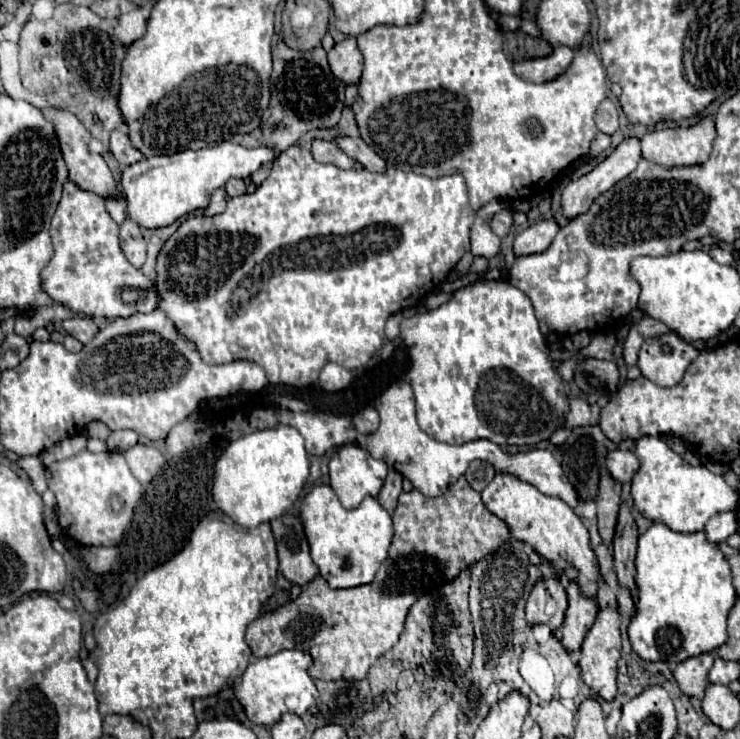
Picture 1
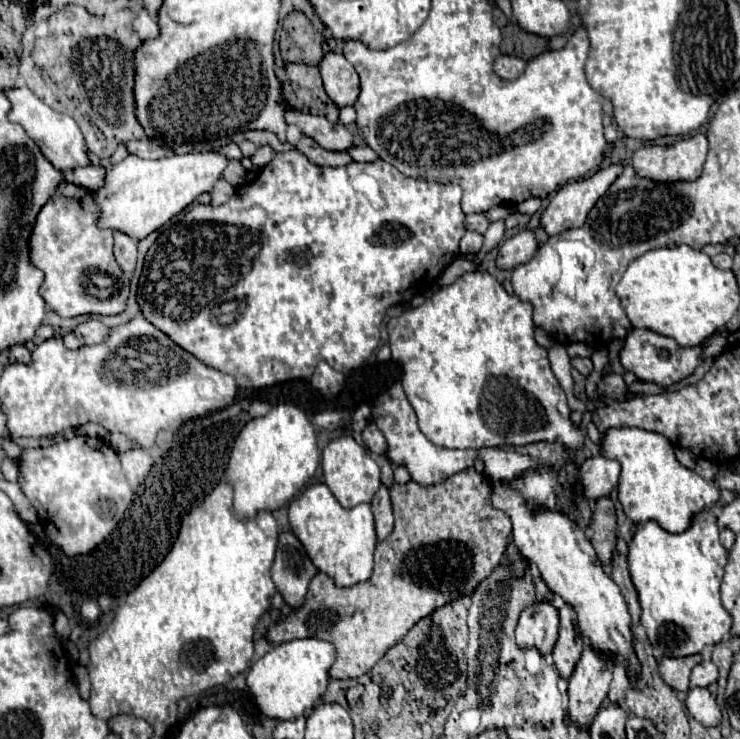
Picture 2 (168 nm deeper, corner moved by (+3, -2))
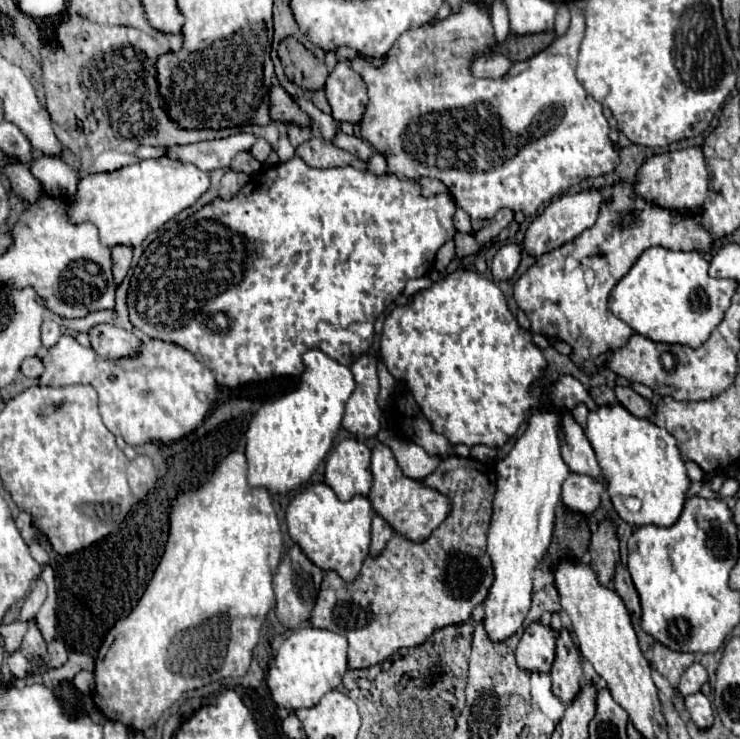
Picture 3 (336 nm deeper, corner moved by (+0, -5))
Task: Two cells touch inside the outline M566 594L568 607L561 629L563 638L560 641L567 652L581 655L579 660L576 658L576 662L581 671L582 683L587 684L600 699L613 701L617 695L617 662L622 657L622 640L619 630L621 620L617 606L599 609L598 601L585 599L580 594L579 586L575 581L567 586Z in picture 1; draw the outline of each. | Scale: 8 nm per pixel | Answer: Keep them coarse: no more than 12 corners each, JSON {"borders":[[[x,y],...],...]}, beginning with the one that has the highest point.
{"borders":[[[572,581],[561,642],[579,653],[598,614],[598,601],[585,599]],[[617,606],[600,608],[578,656],[600,699],[617,695],[622,657]]]}

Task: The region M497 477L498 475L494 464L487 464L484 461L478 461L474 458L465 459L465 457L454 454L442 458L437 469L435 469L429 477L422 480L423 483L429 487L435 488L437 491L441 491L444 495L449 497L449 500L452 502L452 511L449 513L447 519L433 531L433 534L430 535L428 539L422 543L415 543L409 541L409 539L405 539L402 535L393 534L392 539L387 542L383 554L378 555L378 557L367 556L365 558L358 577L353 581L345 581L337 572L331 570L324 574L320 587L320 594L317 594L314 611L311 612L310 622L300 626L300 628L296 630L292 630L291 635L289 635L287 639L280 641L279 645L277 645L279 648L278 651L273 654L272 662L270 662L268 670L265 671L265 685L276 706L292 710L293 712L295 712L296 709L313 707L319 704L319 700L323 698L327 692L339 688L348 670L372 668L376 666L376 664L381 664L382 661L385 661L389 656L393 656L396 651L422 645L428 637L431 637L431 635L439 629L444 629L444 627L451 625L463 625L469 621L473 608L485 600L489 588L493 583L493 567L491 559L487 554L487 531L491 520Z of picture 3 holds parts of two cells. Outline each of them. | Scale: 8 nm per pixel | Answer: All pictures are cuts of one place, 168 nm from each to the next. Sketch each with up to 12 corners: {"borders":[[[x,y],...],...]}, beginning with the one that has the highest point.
{"borders":[[[494,464],[422,480],[452,511],[324,574],[309,623],[372,668],[463,625],[493,583]],[[304,624],[277,646],[272,701],[313,707],[348,673],[348,639]]]}

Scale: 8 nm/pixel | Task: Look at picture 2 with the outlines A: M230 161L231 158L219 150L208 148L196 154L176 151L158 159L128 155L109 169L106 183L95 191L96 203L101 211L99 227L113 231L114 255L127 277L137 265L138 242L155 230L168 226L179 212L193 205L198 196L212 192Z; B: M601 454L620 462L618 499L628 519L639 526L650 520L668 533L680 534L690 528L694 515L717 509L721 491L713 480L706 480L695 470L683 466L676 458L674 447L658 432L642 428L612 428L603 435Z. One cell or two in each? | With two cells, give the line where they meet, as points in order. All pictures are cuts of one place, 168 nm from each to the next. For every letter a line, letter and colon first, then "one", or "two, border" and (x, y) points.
A: two, border (113, 231), (115, 229), (124, 231), (139, 240)
B: one

